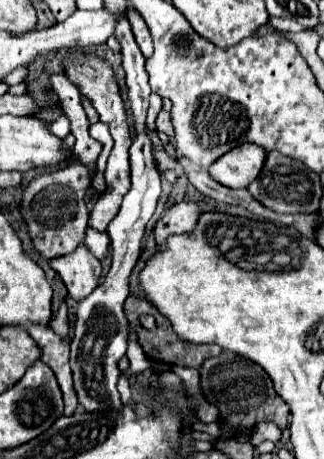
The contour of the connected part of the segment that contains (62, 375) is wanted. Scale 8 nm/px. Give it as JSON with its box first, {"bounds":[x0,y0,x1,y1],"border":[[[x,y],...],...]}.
{"bounds":[28,326,78,416],"border":[[[30,326],[28,334],[40,346],[42,362],[52,368],[52,372],[60,384],[60,390],[64,394],[64,414],[72,416],[78,406],[78,398],[76,398],[76,390],[72,386],[72,370],[68,364],[68,358],[70,358],[68,340],[58,336],[50,326]]]}

